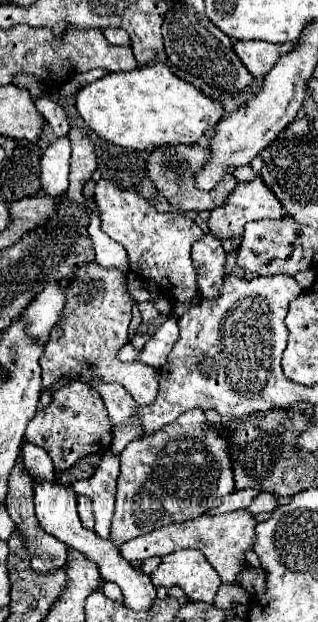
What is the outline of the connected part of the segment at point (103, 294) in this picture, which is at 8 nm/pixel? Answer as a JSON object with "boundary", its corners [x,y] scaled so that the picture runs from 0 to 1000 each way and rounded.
{"boundary":[[[289,421],[277,431],[258,428],[239,447],[220,450],[220,460],[239,463],[214,466],[208,508],[189,521],[189,531],[164,537],[138,556],[138,569],[126,572],[138,624],[157,624],[195,601],[220,601],[226,611],[258,614],[321,608],[333,614],[377,614],[447,653],[484,646],[497,630],[497,595],[484,598],[478,588],[440,582],[384,585],[365,576],[371,559],[403,550],[403,521],[415,514],[421,492],[415,479],[396,469],[390,447],[396,437],[340,434]]]}

